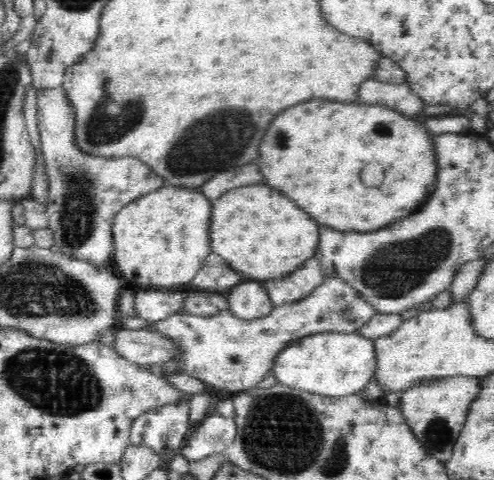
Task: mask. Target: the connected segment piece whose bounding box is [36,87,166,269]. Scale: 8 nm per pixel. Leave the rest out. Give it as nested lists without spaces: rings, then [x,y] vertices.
[[[64,88],[54,90],[40,90],[37,93],[36,124],[40,133],[40,154],[44,162],[44,176],[48,176],[48,194],[46,194],[45,214],[48,218],[48,227],[53,231],[55,246],[69,256],[82,259],[102,269],[105,268],[114,252],[112,224],[114,216],[126,204],[133,202],[140,195],[160,188],[166,181],[152,170],[150,165],[142,159],[127,157],[94,156],[82,151],[76,145],[74,132],[76,128],[76,113],[73,104],[66,96]]]

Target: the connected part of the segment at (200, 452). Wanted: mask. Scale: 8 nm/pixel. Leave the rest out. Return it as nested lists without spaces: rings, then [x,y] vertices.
[[[218,414],[207,416],[188,434],[178,454],[182,454],[186,460],[196,461],[213,454],[226,453],[236,433],[237,426],[231,418]]]

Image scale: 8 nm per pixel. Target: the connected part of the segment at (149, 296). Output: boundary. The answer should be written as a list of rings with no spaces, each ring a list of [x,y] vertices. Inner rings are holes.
[[[138,290],[134,294],[134,316],[156,322],[182,311],[184,290]]]

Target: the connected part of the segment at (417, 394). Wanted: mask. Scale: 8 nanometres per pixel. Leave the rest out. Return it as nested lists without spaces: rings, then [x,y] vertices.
[[[440,377],[412,385],[398,392],[399,412],[412,436],[422,445],[423,452],[433,460],[445,463],[450,457],[455,438],[462,428],[467,404],[477,395],[477,377]]]

